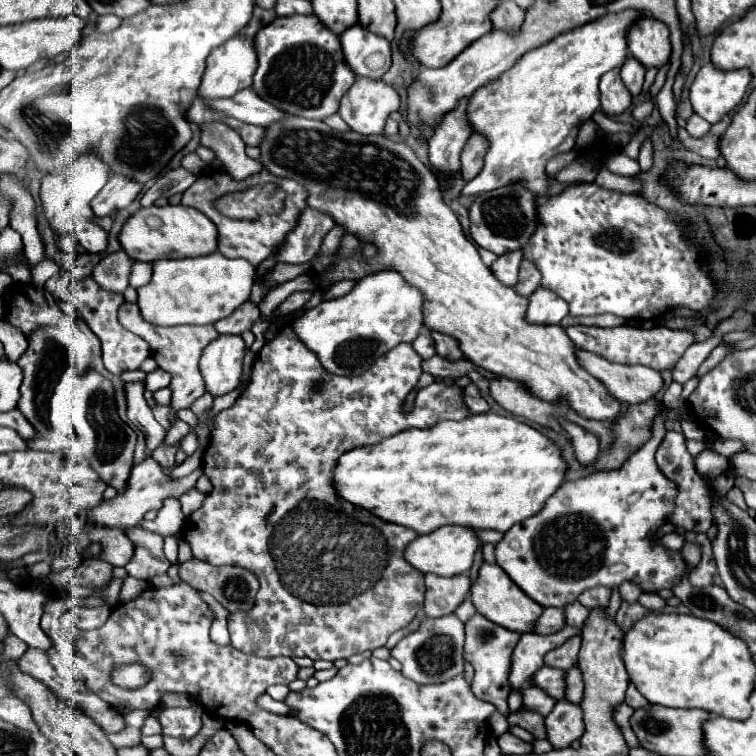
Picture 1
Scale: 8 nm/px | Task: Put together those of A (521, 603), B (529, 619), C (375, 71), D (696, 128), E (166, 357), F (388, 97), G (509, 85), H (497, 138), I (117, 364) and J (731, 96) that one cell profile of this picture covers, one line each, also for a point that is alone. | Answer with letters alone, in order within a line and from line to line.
A B
C
D
E
F
G H
I
J

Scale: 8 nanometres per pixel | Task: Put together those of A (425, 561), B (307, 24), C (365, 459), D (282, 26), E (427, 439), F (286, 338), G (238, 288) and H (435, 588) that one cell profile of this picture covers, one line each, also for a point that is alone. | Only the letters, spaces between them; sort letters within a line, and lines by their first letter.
A
B D
C E
F
G
H

